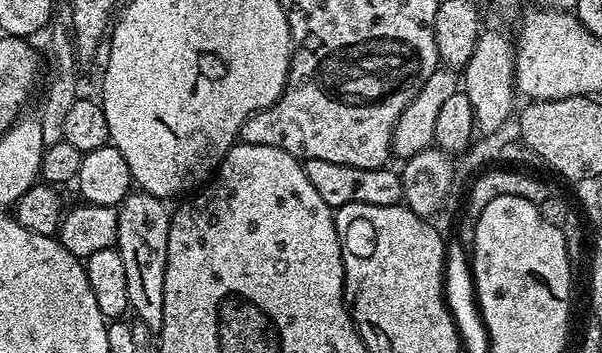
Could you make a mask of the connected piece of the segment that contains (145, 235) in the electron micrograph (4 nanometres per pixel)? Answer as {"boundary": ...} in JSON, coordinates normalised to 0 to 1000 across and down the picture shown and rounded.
{"boundary":[[[236,541],[211,550],[194,586],[194,677],[191,694],[201,734],[208,734],[208,813],[214,824],[214,875],[241,918],[249,946],[261,949],[272,921],[274,756],[281,700],[284,603],[276,592],[272,561],[256,558]]]}

